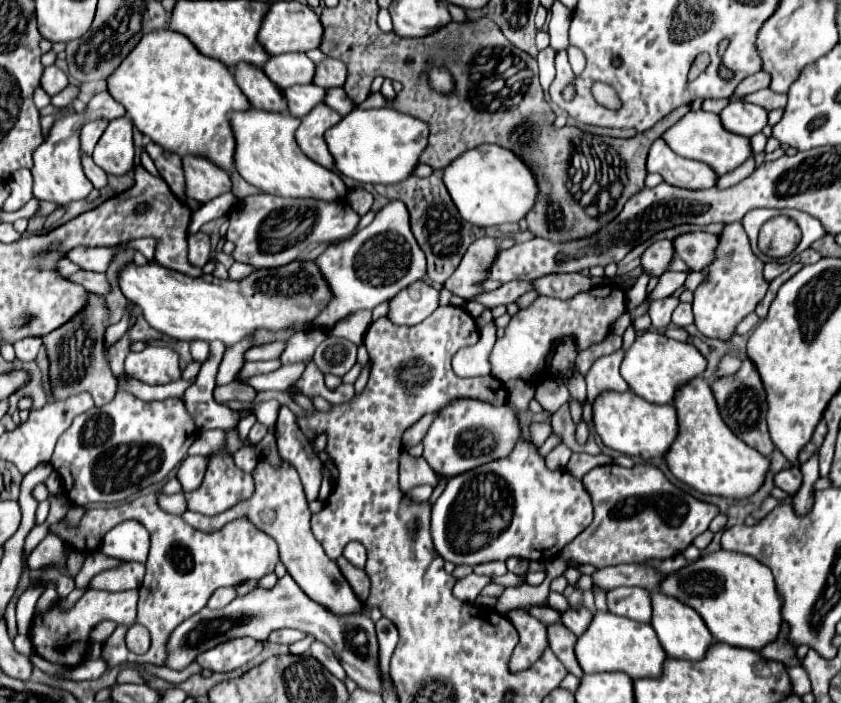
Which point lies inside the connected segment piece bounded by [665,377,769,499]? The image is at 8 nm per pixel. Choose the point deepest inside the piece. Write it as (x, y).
(705, 454)

